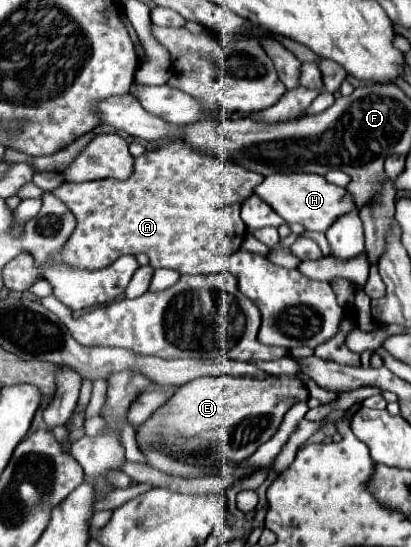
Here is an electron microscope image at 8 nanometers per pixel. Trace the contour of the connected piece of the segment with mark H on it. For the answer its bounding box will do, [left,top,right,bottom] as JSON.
[255,175,359,233]

